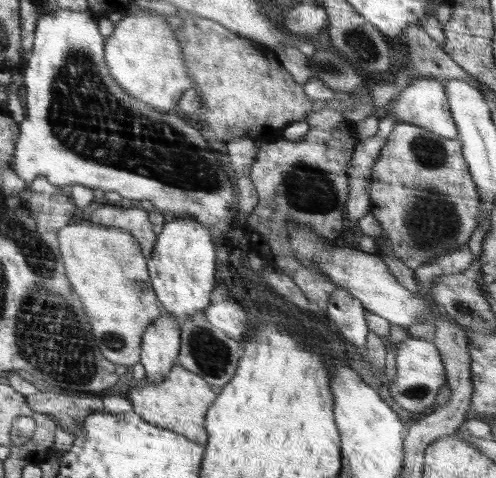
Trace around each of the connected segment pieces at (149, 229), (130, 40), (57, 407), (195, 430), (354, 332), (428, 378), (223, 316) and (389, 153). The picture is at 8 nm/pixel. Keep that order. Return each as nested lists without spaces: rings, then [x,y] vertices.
[[[103,203],[102,207],[90,216],[90,222],[128,231],[139,239],[140,250],[147,260],[150,260],[157,241],[157,234],[153,229],[153,224],[148,221],[149,216],[146,210],[138,204],[134,208],[120,208],[117,204]]]
[[[139,11],[125,15],[115,27],[104,46],[105,61],[109,73],[116,76],[116,82],[120,82],[124,90],[130,90],[128,94],[158,110],[170,110],[186,90],[195,88],[187,71],[183,50],[162,15]]]
[[[44,388],[35,395],[26,396],[32,410],[51,415],[62,430],[70,434],[77,433],[83,425],[84,419],[94,412],[102,412],[103,399],[90,396],[66,396],[57,394]]]
[[[175,364],[160,384],[140,382],[132,388],[128,400],[132,403],[133,411],[149,423],[176,431],[188,440],[206,446],[208,433],[205,418],[216,397],[217,394],[203,378],[196,376],[190,369]]]
[[[337,288],[330,295],[328,316],[337,324],[344,338],[358,348],[367,343],[368,324],[362,303],[347,290]]]
[[[409,336],[405,341],[396,344],[396,368],[397,374],[390,386],[389,391],[404,410],[412,413],[424,412],[427,408],[433,408],[438,390],[447,384],[444,362],[441,354],[434,346],[433,341],[422,340]]]
[[[221,301],[209,304],[209,307],[203,311],[212,326],[223,330],[230,338],[238,343],[244,342],[244,332],[248,326],[246,314],[237,302]]]
[[[397,122],[394,125],[394,128],[389,132],[389,138],[386,139],[379,157],[375,160],[371,176],[371,187],[369,188],[370,211],[379,222],[383,242],[388,242],[390,251],[392,251],[392,253],[396,255],[396,258],[401,260],[408,268],[415,270],[419,266],[432,262],[439,256],[444,256],[450,253],[450,251],[456,251],[456,249],[462,247],[462,245],[467,245],[470,236],[474,234],[474,230],[476,230],[477,224],[479,224],[480,198],[475,182],[469,173],[468,165],[463,157],[462,143],[458,135],[454,138],[444,138],[439,134],[433,133],[431,130],[426,130],[425,128],[416,126],[410,122]]]

